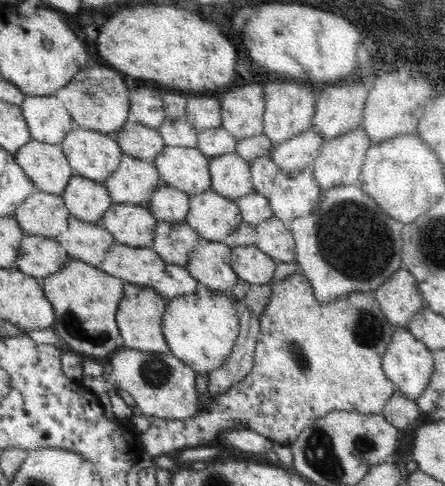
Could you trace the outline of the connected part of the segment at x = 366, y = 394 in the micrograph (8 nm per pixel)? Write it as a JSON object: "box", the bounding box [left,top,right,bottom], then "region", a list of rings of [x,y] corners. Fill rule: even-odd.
{"box":[140,273,398,458],"region":[[[292,273],[274,284],[270,300],[260,315],[259,325],[252,370],[244,380],[234,384],[228,392],[220,392],[214,398],[209,398],[209,375],[196,374],[200,406],[194,416],[176,420],[144,414],[150,421],[150,428],[140,433],[140,439],[148,454],[155,458],[174,450],[205,446],[220,432],[236,428],[250,428],[271,441],[290,446],[304,429],[314,425],[315,420],[320,420],[328,412],[344,410],[381,414],[388,398],[398,391],[382,368],[382,354],[392,338],[394,328],[387,321],[372,292],[350,292],[334,301],[321,303],[317,301],[306,275]]]}

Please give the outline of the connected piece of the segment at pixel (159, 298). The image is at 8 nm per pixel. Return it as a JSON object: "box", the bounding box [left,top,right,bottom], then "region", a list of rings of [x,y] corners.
{"box":[115,282,170,353],"region":[[[124,282],[124,292],[120,300],[115,318],[118,322],[119,333],[124,344],[129,349],[142,352],[168,353],[170,352],[162,332],[162,316],[167,304],[166,298],[152,288]]]}

